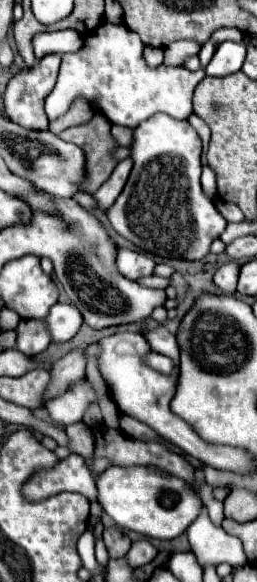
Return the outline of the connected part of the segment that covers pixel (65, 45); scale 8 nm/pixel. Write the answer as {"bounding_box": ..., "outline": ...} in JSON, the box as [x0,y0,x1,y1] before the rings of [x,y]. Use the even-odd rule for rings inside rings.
{"bounding_box":[33,29,83,59],"outline":[[[71,29],[55,31],[55,33],[41,33],[33,39],[35,57],[41,59],[51,53],[69,53],[79,51],[83,47],[83,37]]]}

